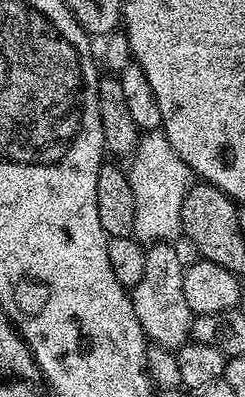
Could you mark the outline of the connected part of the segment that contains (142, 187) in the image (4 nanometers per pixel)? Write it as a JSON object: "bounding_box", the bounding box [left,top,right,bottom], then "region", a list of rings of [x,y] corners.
{"bounding_box":[127,131,193,244],"region":[[[148,131],[138,139],[127,173],[135,199],[134,237],[145,244],[169,242],[173,237],[178,237],[181,234],[182,202],[191,185],[193,173],[162,131]]]}

